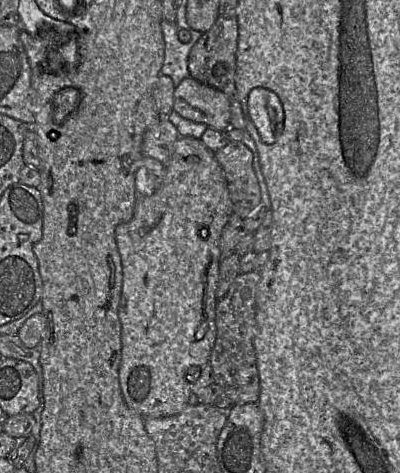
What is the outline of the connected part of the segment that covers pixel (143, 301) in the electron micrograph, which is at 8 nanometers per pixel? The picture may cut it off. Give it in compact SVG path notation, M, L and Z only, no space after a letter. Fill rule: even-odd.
M179 137L175 142L169 160L165 163L166 174L161 186L149 196L139 196L130 221L119 224L115 230L116 243L121 257L123 281L118 317L121 324L121 362L119 365L119 382L126 405L143 418L161 418L179 414L188 404L191 395L190 380L194 381L201 372L201 366L208 363L216 339L215 311L217 304L220 263L220 238L222 231L233 213L232 203L223 170L214 156L200 139Z

